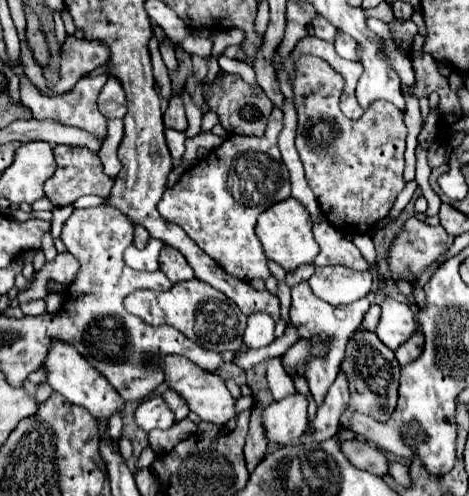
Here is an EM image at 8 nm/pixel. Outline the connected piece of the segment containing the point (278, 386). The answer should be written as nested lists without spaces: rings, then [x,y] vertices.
[[[271,358],[269,360],[267,380],[269,380],[269,388],[271,388],[275,400],[281,400],[281,398],[285,398],[285,396],[289,396],[289,394],[295,392],[293,380],[281,368],[281,358]]]

